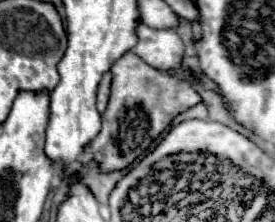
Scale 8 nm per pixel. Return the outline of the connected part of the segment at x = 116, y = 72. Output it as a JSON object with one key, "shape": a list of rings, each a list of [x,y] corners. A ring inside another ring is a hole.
{"shape":[[[133,52],[123,54],[123,58],[111,66],[111,74],[111,98],[107,110],[101,114],[103,128],[87,146],[101,172],[125,170],[131,166],[147,152],[147,148],[161,136],[177,114],[201,102],[201,96],[193,90],[193,86],[189,86],[189,82],[161,74],[159,70],[141,62],[141,58],[137,58]]]}

